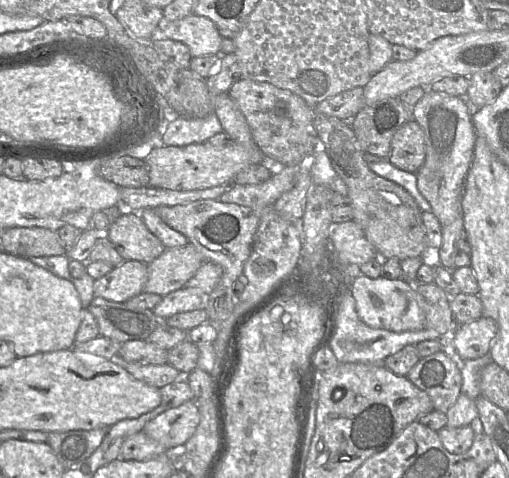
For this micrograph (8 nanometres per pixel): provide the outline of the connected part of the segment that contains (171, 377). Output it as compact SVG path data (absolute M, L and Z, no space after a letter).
M118 355L111 360L115 360L134 378L157 388L162 388L183 376L179 370L168 363L162 365L138 364L125 361Z

